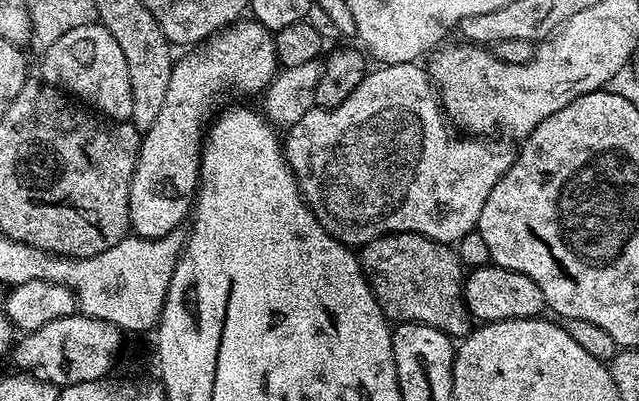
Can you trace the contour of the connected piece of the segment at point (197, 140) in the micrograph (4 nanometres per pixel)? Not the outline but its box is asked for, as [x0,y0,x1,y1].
[129,18,279,240]

